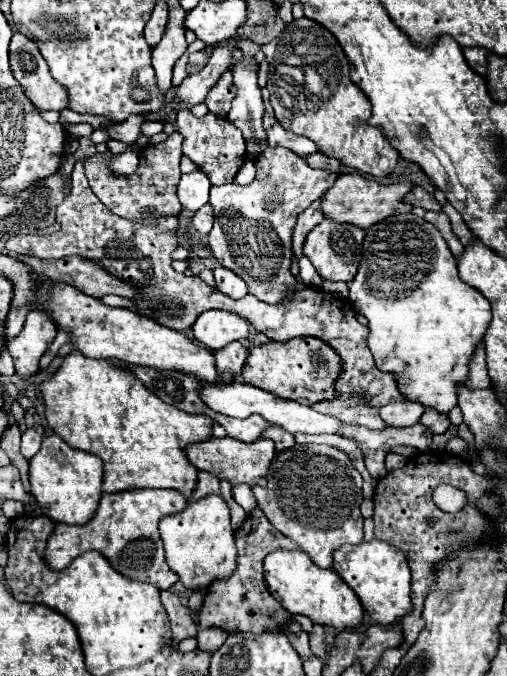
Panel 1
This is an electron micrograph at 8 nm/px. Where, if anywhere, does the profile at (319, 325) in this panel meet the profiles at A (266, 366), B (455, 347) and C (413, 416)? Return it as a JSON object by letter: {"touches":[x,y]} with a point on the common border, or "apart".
{"A":{"touches":[328,344]},"B":{"touches":[380,367]},"C":{"touches":[391,401]}}

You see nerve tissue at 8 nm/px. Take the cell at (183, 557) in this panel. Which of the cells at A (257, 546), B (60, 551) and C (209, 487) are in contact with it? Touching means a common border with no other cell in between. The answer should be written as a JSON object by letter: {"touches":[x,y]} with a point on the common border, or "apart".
{"A":{"touches":[235,564]},"B":{"touches":[162,541]},"C":{"touches":[206,495]}}

